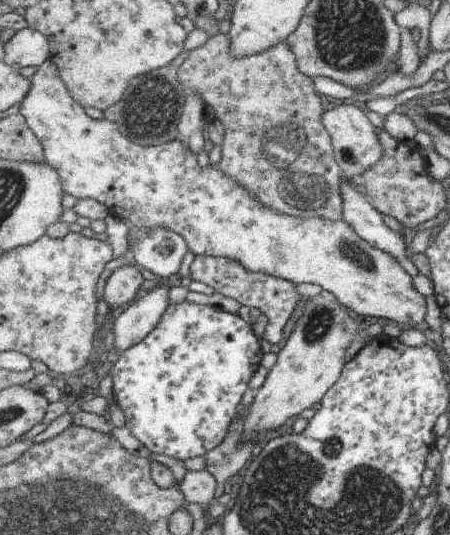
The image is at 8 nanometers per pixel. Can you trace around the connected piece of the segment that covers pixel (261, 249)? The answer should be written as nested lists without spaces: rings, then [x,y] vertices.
[[[52,59],[38,68],[31,80],[32,89],[18,110],[26,116],[29,126],[42,140],[46,161],[58,170],[68,194],[78,198],[93,197],[107,205],[112,214],[137,228],[166,228],[178,232],[189,240],[197,256],[222,256],[238,260],[255,272],[277,275],[297,284],[310,282],[321,285],[338,296],[340,303],[352,309],[353,313],[364,317],[389,319],[404,325],[402,327],[414,327],[428,317],[428,299],[414,288],[412,277],[401,263],[390,252],[365,240],[346,220],[320,217],[303,220],[263,206],[249,188],[227,176],[220,164],[200,167],[198,155],[189,150],[180,137],[154,147],[136,143],[124,135],[118,123],[90,117],[86,108],[74,99],[58,64]]]

